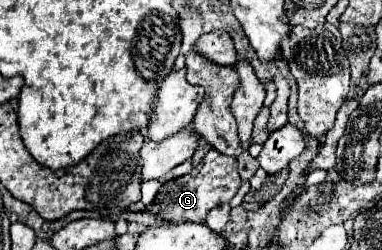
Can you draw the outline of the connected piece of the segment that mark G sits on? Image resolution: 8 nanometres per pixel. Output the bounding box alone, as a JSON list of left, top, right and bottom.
[154,149,242,223]

